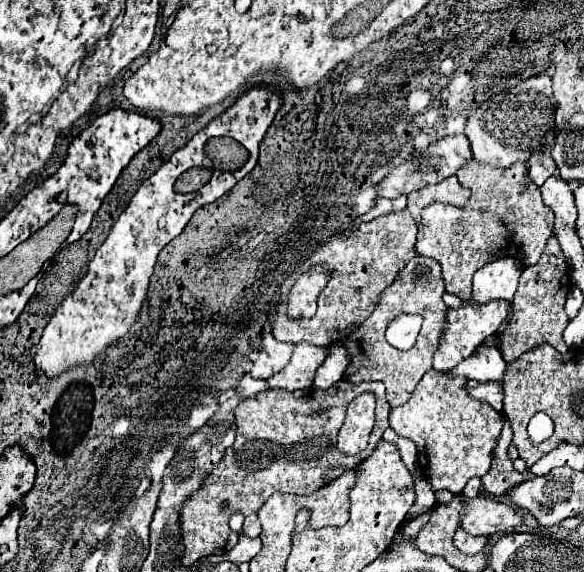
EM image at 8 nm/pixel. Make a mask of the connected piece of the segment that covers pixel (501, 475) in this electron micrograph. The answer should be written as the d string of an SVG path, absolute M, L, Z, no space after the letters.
M501 411L501 417L503 417L503 429L501 429L497 447L493 451L493 463L491 463L491 469L487 471L487 475L481 477L485 491L491 495L503 495L503 493L507 493L507 489L515 487L519 481L525 479L525 473L515 471L513 463L507 457L507 449L513 439L513 429L503 411Z

